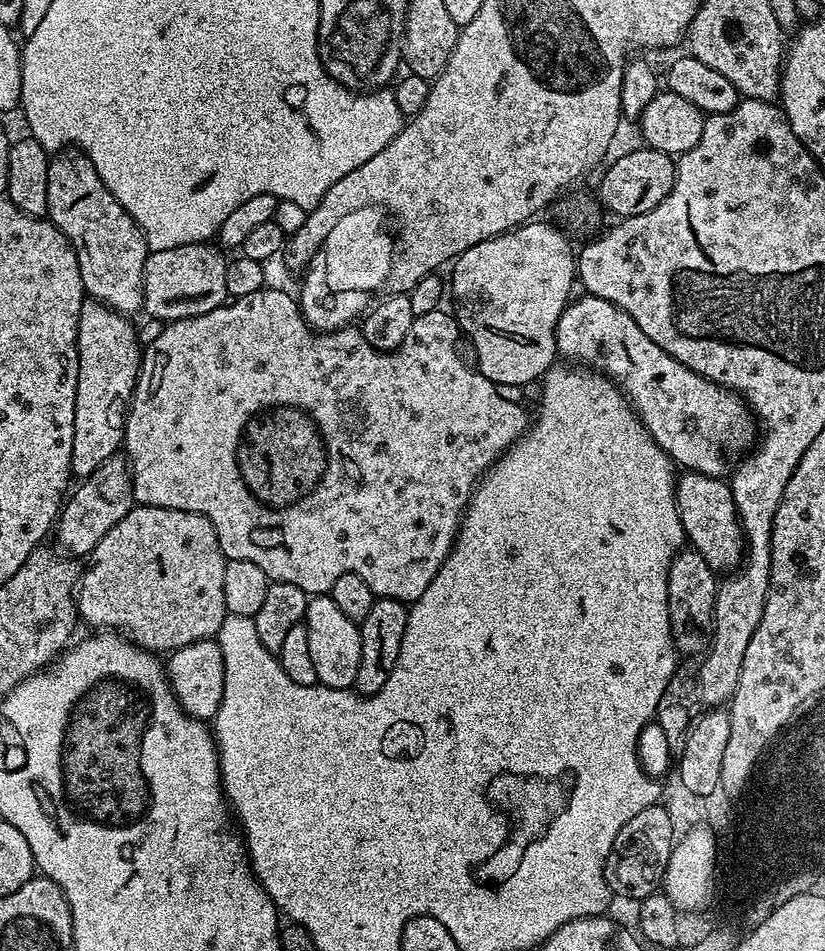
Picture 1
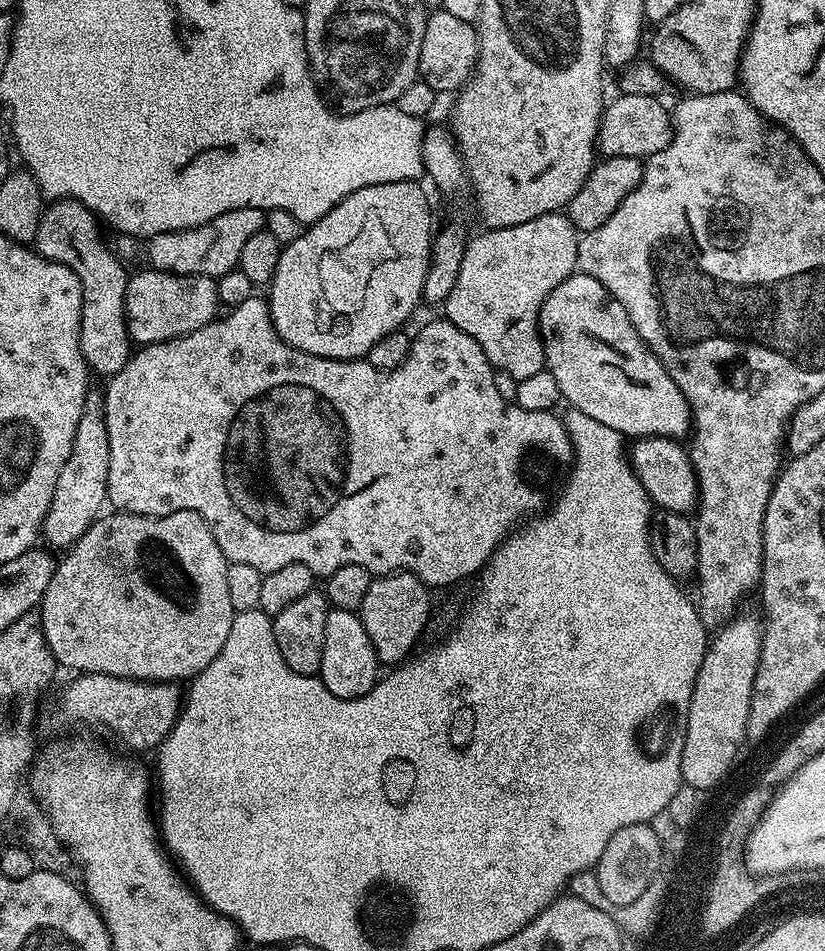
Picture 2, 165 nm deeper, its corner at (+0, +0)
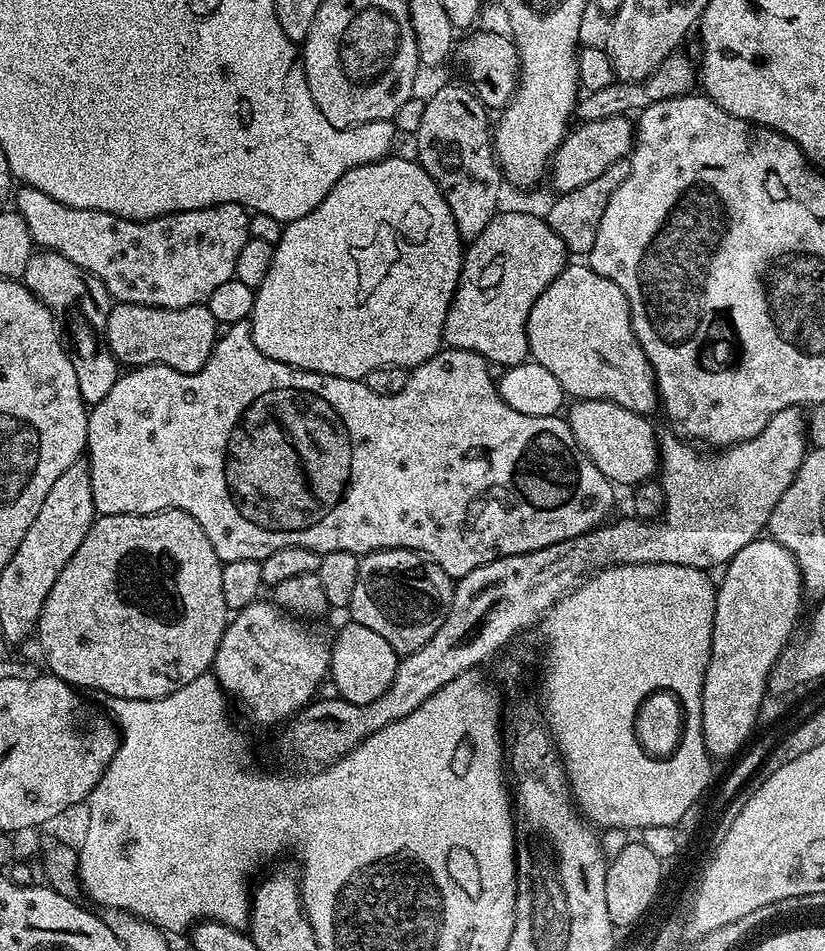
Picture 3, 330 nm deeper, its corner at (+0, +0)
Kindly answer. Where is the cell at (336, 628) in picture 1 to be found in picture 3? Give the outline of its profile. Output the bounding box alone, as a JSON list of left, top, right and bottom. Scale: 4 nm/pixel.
[330,622,398,704]

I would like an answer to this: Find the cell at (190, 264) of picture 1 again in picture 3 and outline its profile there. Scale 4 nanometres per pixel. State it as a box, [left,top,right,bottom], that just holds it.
[104,302,218,372]

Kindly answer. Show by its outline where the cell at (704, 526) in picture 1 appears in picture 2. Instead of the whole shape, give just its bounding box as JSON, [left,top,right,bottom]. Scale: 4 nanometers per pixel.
[630,436,700,513]

